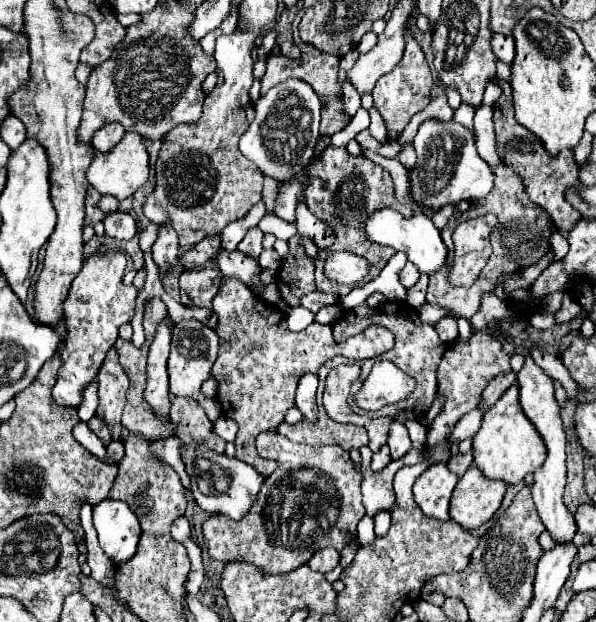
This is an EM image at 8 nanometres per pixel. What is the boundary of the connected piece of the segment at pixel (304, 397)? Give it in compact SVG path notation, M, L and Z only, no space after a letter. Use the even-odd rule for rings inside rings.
M305 374L301 378L295 404L307 422L317 422L317 374Z

